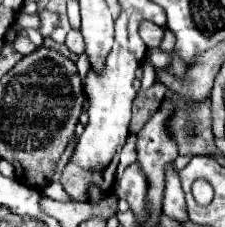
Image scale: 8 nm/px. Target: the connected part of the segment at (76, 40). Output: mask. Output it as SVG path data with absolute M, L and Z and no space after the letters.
M71 29L71 31L67 33L65 43L67 43L69 51L73 51L75 55L81 55L83 49L85 49L85 41L83 41L83 37L81 37L81 31L77 31L77 29Z

